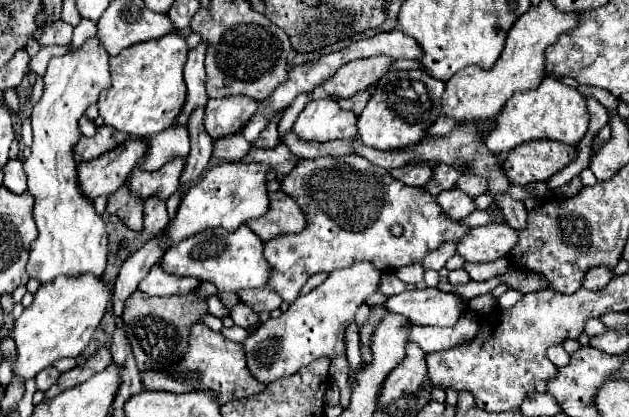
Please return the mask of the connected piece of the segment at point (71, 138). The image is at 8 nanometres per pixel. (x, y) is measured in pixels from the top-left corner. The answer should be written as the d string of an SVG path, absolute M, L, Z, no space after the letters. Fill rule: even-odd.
M91 36L81 48L77 48L73 54L51 58L47 74L43 78L45 88L41 100L33 106L31 122L33 122L33 146L31 146L31 156L25 160L25 172L27 172L27 182L29 182L29 192L35 196L35 210L33 218L39 228L37 240L31 244L29 252L29 264L27 264L27 274L31 278L37 278L41 284L51 282L59 274L67 276L77 276L83 272L93 272L97 276L103 274L105 262L107 262L107 230L105 230L105 220L101 214L97 214L93 200L89 200L83 190L79 188L77 180L77 160L75 160L75 146L81 138L79 130L79 118L85 114L85 110L97 102L99 92L111 84L111 74L109 74L109 54L101 46L97 36Z

